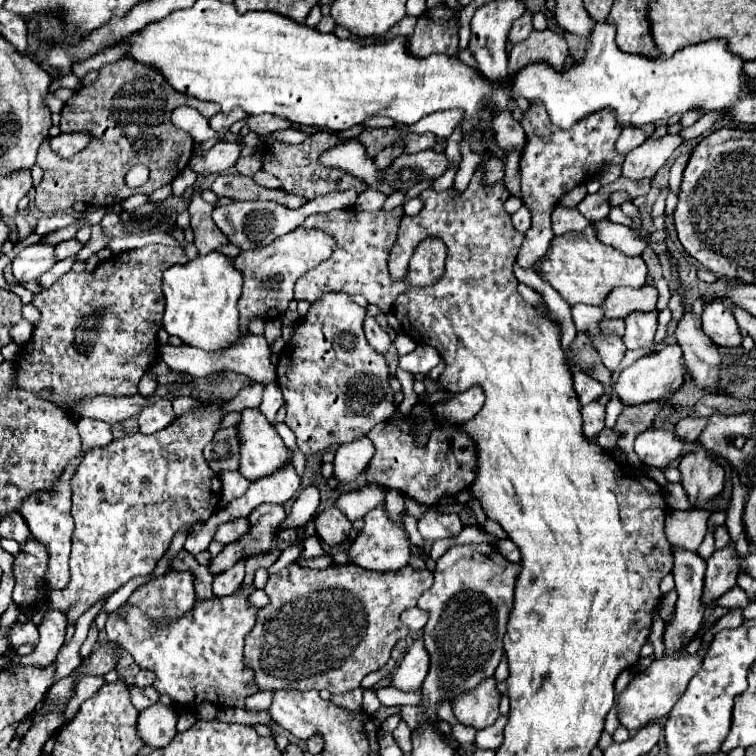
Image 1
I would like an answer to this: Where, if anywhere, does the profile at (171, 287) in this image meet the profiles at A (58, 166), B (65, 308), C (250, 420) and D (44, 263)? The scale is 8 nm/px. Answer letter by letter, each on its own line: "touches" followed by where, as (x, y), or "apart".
A: apart
B: touches (162, 291)
C: apart
D: apart

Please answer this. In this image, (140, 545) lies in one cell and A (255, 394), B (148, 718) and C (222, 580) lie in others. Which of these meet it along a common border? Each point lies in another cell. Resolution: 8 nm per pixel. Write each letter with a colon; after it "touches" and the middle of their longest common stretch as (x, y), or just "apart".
A: touches (220, 408)
B: apart
C: apart

